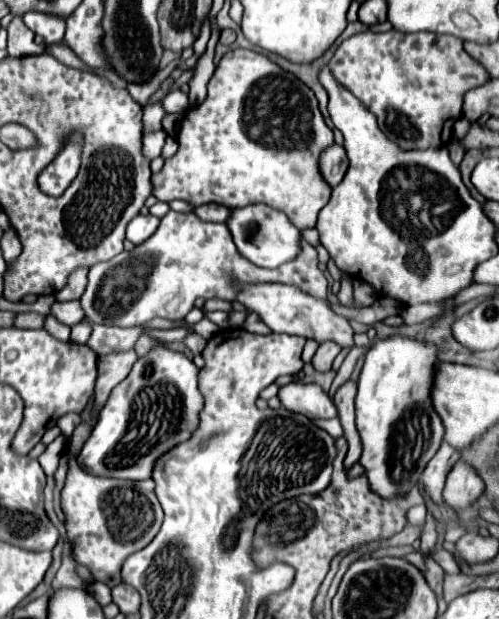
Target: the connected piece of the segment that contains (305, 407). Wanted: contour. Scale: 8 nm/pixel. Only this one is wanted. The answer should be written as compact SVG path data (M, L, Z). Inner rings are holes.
M289 383L279 389L281 405L293 413L301 413L315 419L335 419L337 407L329 399L329 395L315 383Z

